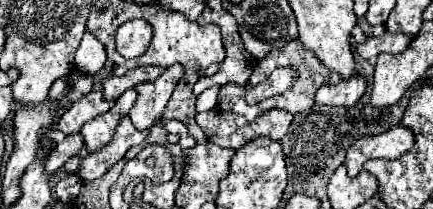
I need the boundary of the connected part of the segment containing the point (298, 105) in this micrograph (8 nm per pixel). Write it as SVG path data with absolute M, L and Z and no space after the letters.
M293 40L293 42L285 44L283 48L269 52L269 54L255 66L253 76L251 76L251 84L257 84L257 82L269 78L269 74L271 74L275 68L283 68L283 66L295 68L295 70L297 70L297 80L291 84L291 88L289 88L287 92L275 96L275 98L269 98L269 100L259 102L257 108L281 108L281 110L289 110L291 114L303 112L303 110L309 110L309 108L315 104L315 92L317 92L319 86L322 84L337 84L341 81L341 76L338 73L327 70L313 52L305 50L299 40Z

